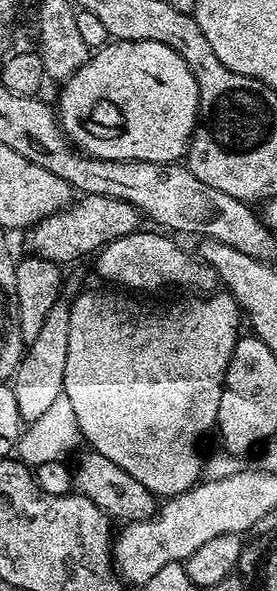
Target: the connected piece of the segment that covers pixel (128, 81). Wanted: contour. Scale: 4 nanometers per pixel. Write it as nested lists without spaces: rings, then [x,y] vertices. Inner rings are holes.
[[[117,39],[115,41],[109,41],[104,44],[103,47],[93,50],[90,58],[75,71],[70,78],[63,80],[62,86],[64,87],[60,91],[60,107],[58,103],[58,118],[60,120],[60,126],[64,128],[65,135],[72,140],[73,144],[83,154],[92,155],[95,159],[133,159],[134,161],[154,161],[155,163],[174,163],[183,160],[188,153],[188,142],[192,140],[192,133],[196,129],[196,120],[200,114],[200,94],[198,93],[198,81],[194,81],[194,73],[190,73],[190,65],[186,65],[186,61],[178,53],[174,53],[174,49],[170,49],[170,45],[162,45],[162,41],[130,41],[129,39]]]

